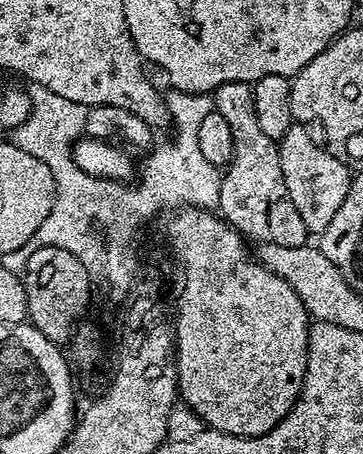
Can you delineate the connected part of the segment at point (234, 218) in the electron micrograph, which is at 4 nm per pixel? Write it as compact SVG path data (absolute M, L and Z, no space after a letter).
M239 80L226 82L218 86L214 93L214 110L230 122L230 134L234 134L234 154L231 162L223 169L221 178L221 198L218 212L227 220L230 227L236 229L241 236L257 245L272 243L274 246L296 247L309 243L310 233L306 222L302 222L302 214L290 202L290 194L286 190L286 178L282 178L282 162L277 141L271 140L262 132L255 114L255 94L251 83Z

